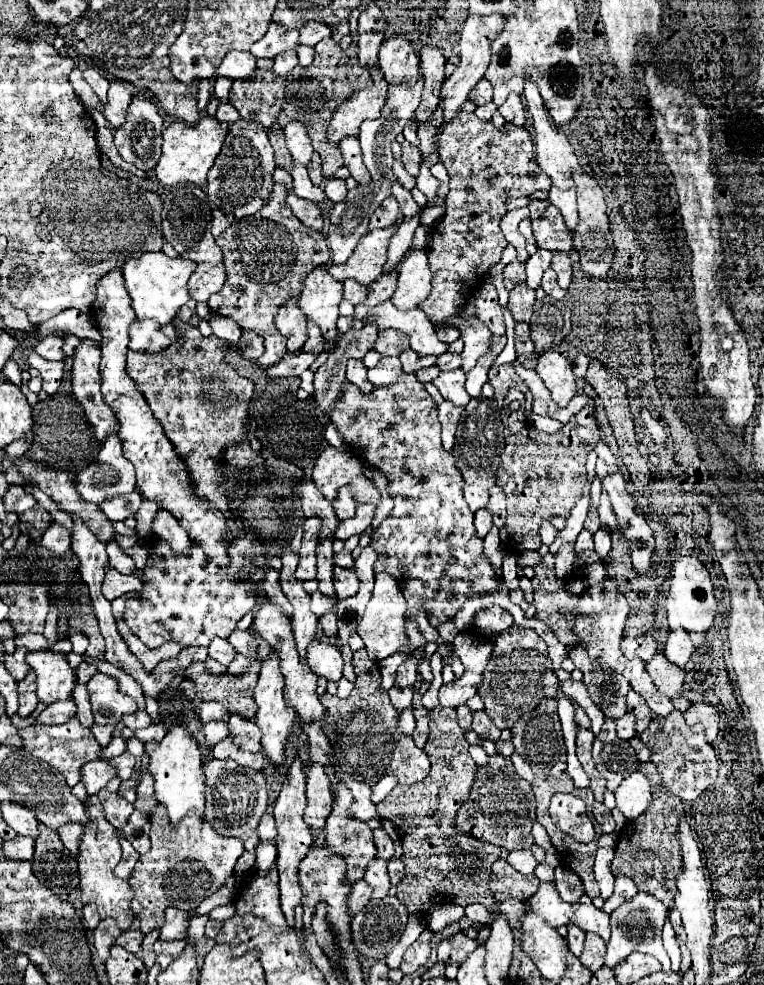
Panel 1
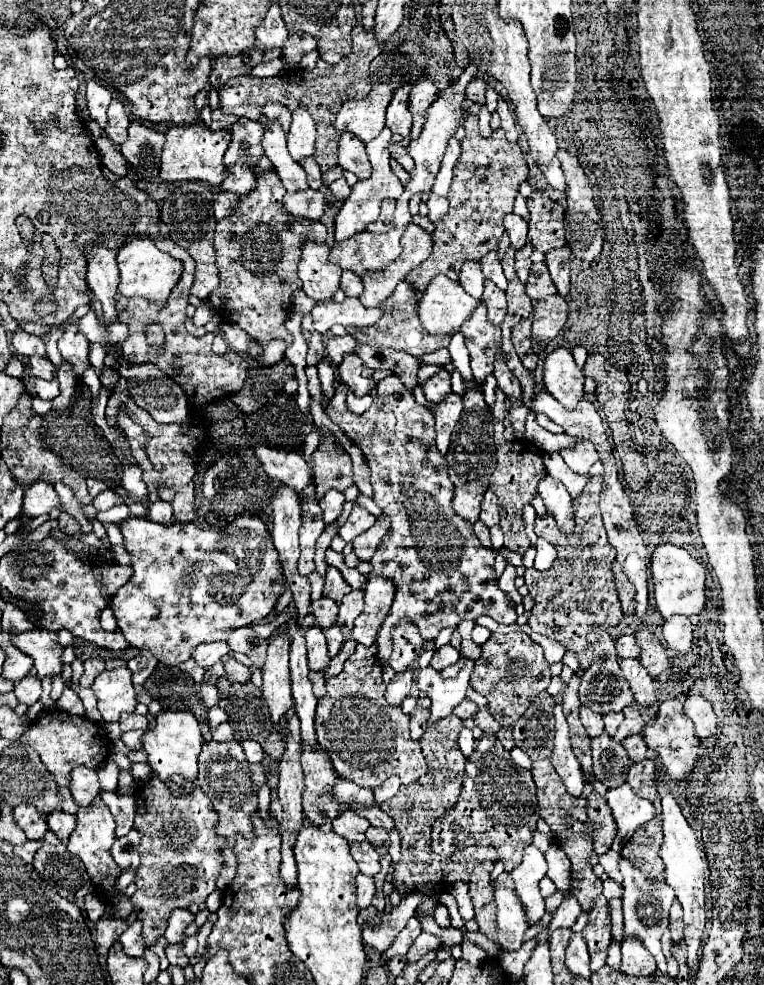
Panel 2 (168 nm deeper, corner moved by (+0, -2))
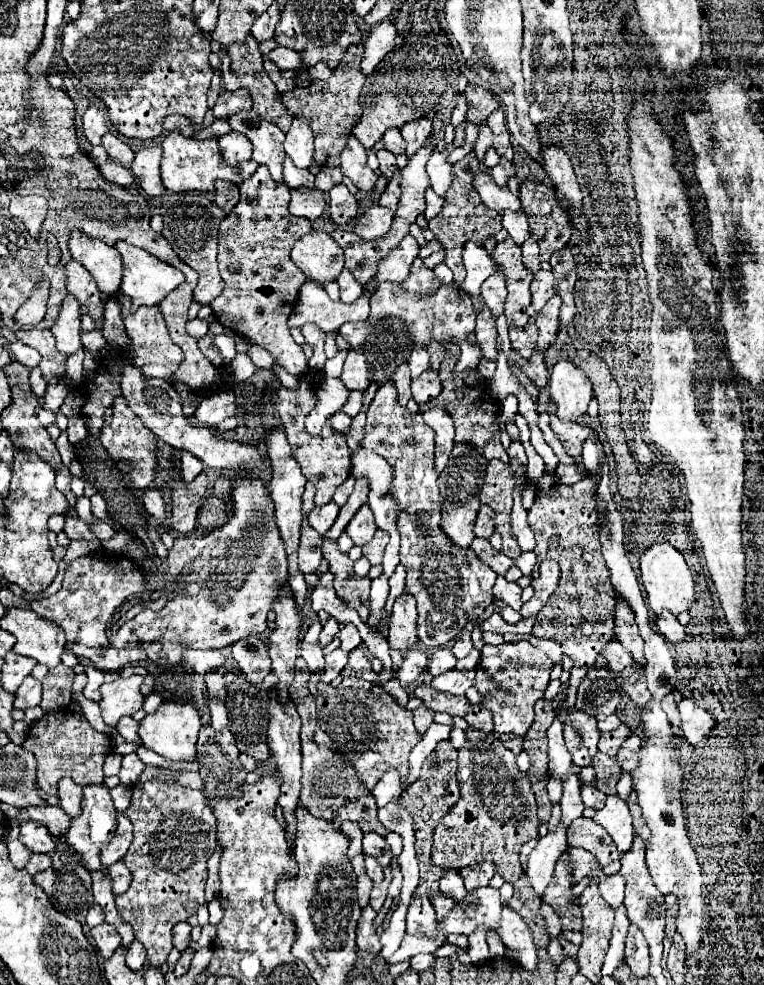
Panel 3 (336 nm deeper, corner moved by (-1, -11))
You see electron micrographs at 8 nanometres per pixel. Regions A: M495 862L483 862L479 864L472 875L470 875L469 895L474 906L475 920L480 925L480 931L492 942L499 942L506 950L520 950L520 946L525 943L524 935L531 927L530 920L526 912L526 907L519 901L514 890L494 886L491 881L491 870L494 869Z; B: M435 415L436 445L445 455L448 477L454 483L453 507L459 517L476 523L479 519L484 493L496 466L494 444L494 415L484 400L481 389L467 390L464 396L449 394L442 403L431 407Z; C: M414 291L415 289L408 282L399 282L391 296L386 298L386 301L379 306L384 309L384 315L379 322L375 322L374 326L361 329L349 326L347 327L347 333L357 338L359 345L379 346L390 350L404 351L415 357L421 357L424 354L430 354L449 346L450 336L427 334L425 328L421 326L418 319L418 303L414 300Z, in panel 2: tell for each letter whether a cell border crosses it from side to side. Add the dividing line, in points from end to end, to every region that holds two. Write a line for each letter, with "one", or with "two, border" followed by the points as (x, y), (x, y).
A: two, border (494, 886), (492, 888), (496, 909), (494, 920), (499, 941)
B: two, border (461, 397), (462, 408), (460, 417), (450, 436), (449, 446), (445, 455)
C: one

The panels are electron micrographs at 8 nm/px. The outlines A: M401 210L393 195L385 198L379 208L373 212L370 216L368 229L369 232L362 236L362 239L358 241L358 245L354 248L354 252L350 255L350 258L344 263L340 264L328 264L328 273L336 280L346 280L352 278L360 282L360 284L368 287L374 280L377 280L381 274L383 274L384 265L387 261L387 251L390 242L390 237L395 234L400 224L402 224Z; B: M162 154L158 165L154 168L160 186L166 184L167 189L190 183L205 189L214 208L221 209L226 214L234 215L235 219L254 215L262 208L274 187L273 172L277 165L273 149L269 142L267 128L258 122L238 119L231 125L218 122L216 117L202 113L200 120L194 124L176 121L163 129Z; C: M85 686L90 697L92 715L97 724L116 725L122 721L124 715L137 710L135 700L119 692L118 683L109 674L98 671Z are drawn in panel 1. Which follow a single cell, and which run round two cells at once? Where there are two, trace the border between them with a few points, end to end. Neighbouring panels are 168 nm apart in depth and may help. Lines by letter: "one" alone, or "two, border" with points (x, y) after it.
A: two, border (400, 217), (391, 225), (374, 228), (369, 231)
B: two, border (229, 125), (220, 151), (208, 170), (205, 188)
C: one

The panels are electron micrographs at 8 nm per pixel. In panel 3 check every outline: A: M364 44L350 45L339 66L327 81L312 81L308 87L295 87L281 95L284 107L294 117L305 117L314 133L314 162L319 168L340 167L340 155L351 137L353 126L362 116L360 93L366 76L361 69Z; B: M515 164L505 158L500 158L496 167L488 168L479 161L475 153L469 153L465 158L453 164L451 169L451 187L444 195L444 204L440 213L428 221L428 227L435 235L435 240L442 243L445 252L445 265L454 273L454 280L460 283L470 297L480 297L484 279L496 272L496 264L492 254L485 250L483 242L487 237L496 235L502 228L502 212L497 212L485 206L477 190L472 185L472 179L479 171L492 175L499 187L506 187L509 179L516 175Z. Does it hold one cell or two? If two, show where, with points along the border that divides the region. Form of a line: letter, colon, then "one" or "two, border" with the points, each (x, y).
A: one
B: two, border (482, 245), (479, 242), (469, 240), (462, 247), (461, 261), (465, 271), (462, 283)

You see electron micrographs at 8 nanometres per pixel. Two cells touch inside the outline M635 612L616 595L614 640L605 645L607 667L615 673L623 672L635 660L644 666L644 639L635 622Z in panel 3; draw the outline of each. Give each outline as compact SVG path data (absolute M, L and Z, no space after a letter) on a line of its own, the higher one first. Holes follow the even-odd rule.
M616 595L614 640L619 641L625 650L633 656L633 659L644 666L646 660L644 655L644 639L639 634L637 623L635 622L635 612L627 603Z
M612 640L605 645L605 653L603 653L603 655L605 655L605 659L607 659L608 669L615 671L615 673L623 672L623 669L630 666L634 661L629 651L625 650L625 647L616 640Z

